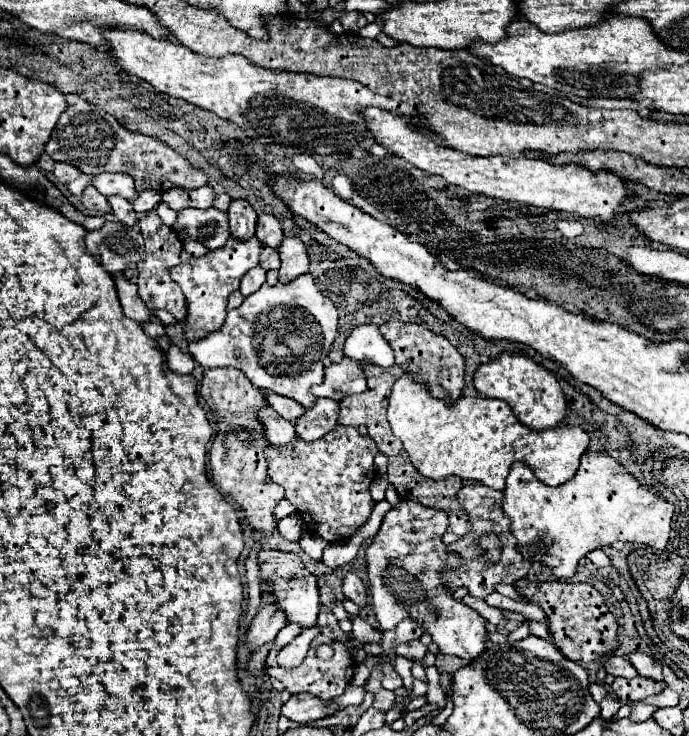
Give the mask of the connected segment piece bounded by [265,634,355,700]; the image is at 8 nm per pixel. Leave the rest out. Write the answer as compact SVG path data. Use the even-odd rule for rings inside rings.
M317 634L317 636L313 638L313 642L311 642L311 646L309 646L309 652L307 652L307 656L305 656L305 660L303 660L303 664L297 666L297 668L291 668L291 670L281 668L281 666L277 664L277 660L275 660L277 652L279 652L279 648L271 648L271 650L269 650L269 668L265 668L265 672L269 672L269 676L277 678L279 682L283 682L285 690L291 692L291 694L309 692L309 694L313 694L313 696L317 696L317 698L331 700L331 698L343 694L345 684L349 684L349 680L351 680L351 676L353 676L355 662L353 662L349 650L347 650L343 644L333 642L331 638L327 638L327 636L323 636L323 634ZM319 644L331 644L333 650L335 650L335 656L333 656L331 660L327 660L327 662L319 660L319 658L315 656L315 648L317 648Z

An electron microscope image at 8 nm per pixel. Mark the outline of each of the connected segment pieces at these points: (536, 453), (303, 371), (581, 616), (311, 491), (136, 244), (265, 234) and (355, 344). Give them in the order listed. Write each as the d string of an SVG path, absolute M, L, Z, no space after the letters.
M411 372L395 382L389 396L387 420L421 476L433 480L459 476L483 482L495 490L503 490L515 460L529 464L543 484L559 486L577 472L579 458L589 446L589 434L579 426L555 426L541 432L527 428L503 400L461 396L451 404L435 398L427 384L413 380Z
M303 274L289 284L263 284L263 288L247 296L239 308L229 310L221 330L189 342L189 354L203 368L239 368L259 388L291 396L291 400L311 408L317 398L305 392L305 384L321 384L325 358L335 334L335 304L317 290L311 274Z
M519 580L517 590L533 604L539 604L547 618L555 646L569 660L591 662L599 656L611 654L617 648L617 622L605 606L603 596L589 582L527 582Z
M335 426L317 442L295 438L291 448L269 448L269 476L285 488L285 498L297 506L307 530L323 536L327 542L347 540L365 524L373 500L369 484L375 478L373 456L377 446L369 436L361 436L353 426Z
M105 222L99 230L87 232L87 250L101 258L101 266L109 274L123 272L129 266L139 266L145 254L145 242L137 228L121 222Z
M261 214L257 220L257 232L255 236L259 238L261 244L277 248L283 240L283 230L281 230L281 222L271 216L271 214Z
M375 324L357 326L345 340L343 354L357 362L375 364L381 368L391 368L395 364L393 348L383 340Z

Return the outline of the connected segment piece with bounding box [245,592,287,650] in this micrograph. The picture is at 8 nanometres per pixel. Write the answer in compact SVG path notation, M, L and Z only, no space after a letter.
M263 592L263 604L259 614L255 616L249 632L247 632L247 640L245 646L249 650L259 650L263 644L271 644L273 638L277 636L277 632L287 624L285 614L279 612L275 606L271 606L271 598Z

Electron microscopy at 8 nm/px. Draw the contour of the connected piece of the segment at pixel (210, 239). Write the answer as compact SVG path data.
M185 208L179 212L175 226L185 230L185 234L189 234L191 238L203 242L205 248L221 248L229 238L227 214L217 208Z

